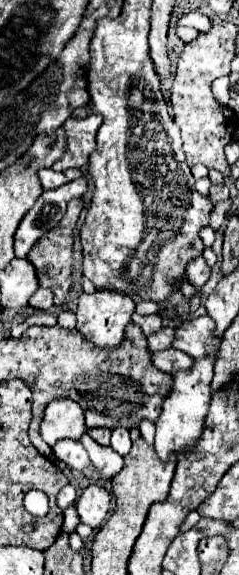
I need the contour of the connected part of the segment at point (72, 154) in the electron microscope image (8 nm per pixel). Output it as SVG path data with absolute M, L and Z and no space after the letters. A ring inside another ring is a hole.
M88 114L86 118L68 118L64 122L64 130L68 134L66 154L52 168L56 172L62 172L68 168L86 166L90 152L96 148L96 132L100 124L102 124L100 114Z

